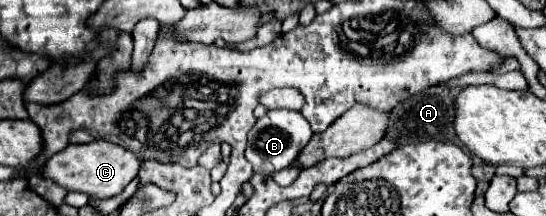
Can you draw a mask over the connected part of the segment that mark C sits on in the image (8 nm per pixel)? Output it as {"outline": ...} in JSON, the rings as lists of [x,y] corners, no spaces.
{"outline":[[[97,139],[85,145],[69,145],[67,149],[55,153],[47,159],[47,165],[43,167],[43,177],[59,183],[67,191],[81,191],[97,199],[107,199],[113,195],[119,195],[137,175],[139,175],[141,159],[117,143]]]}

